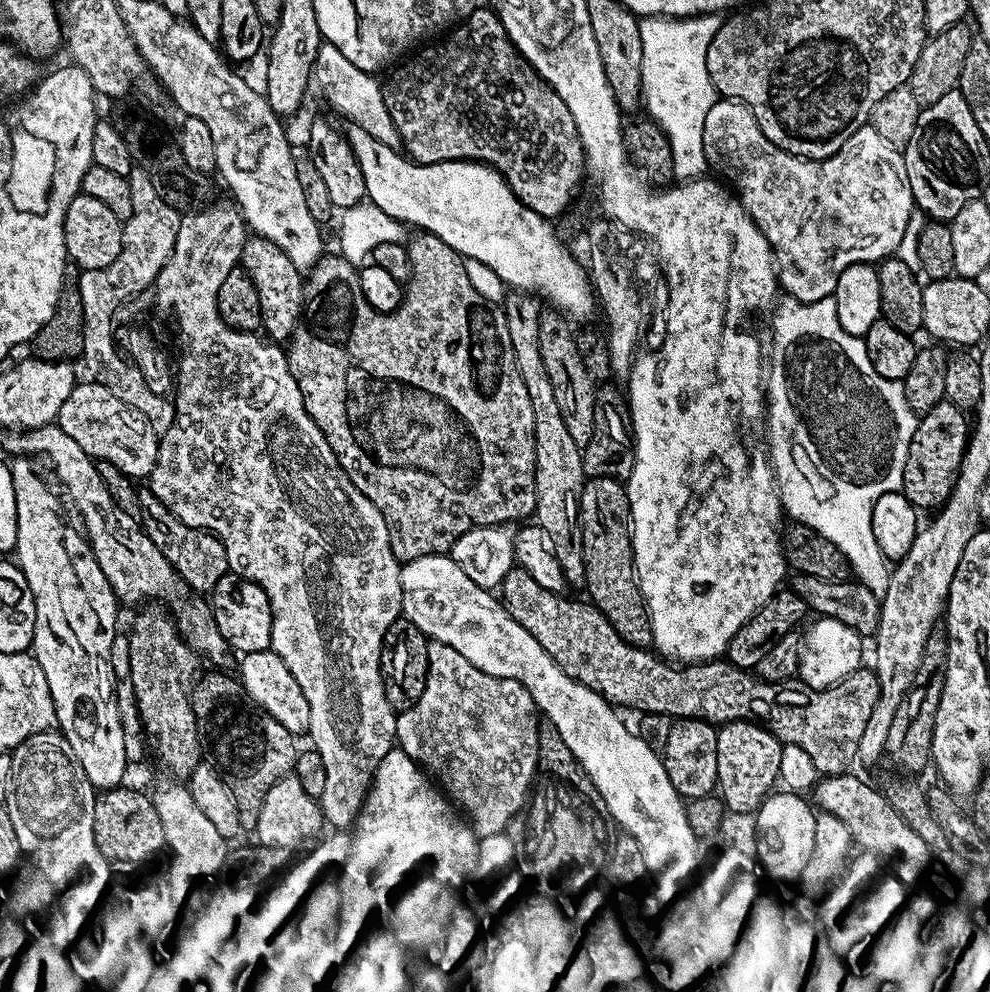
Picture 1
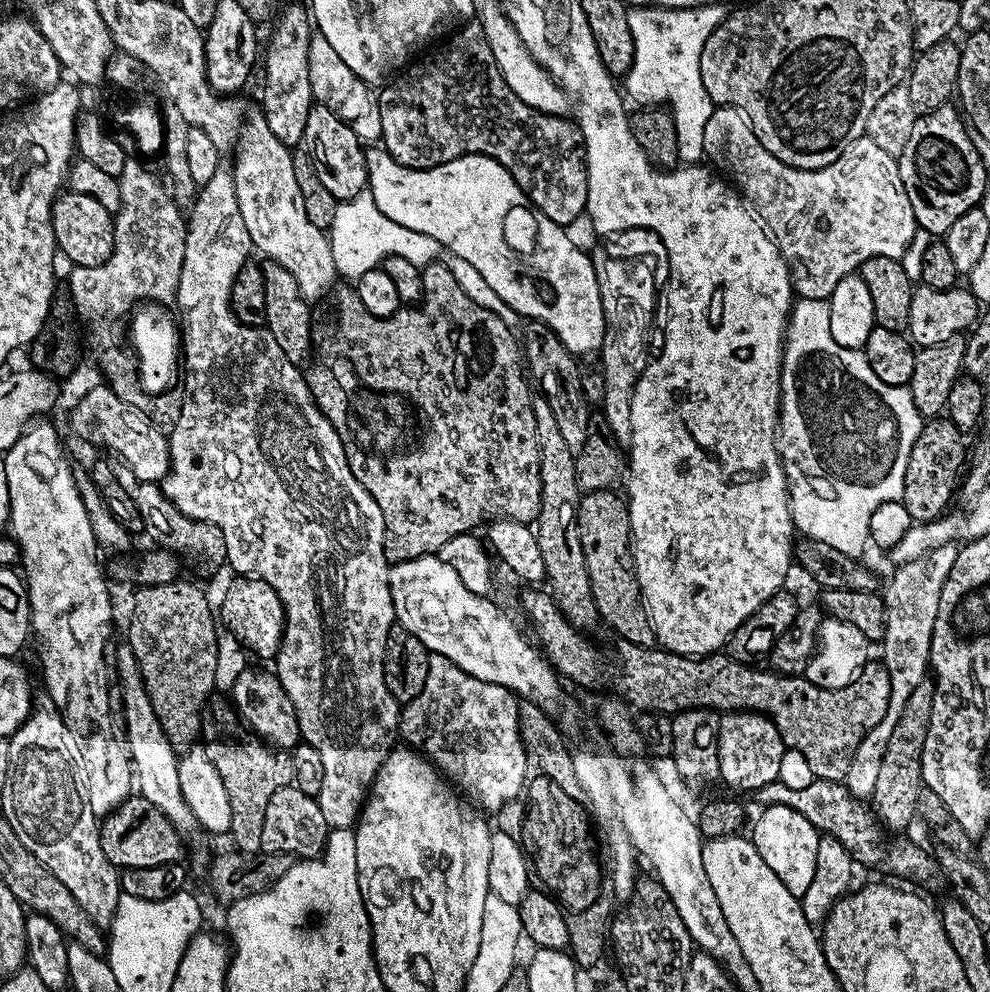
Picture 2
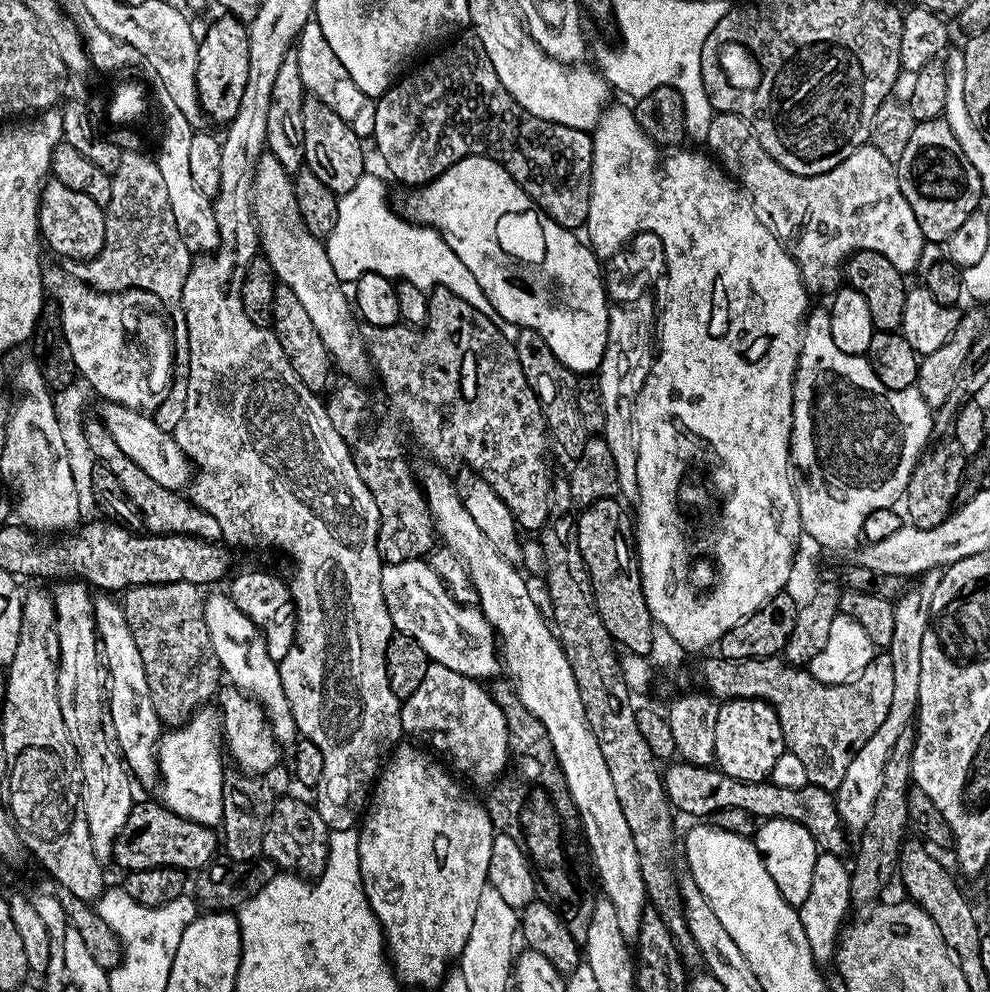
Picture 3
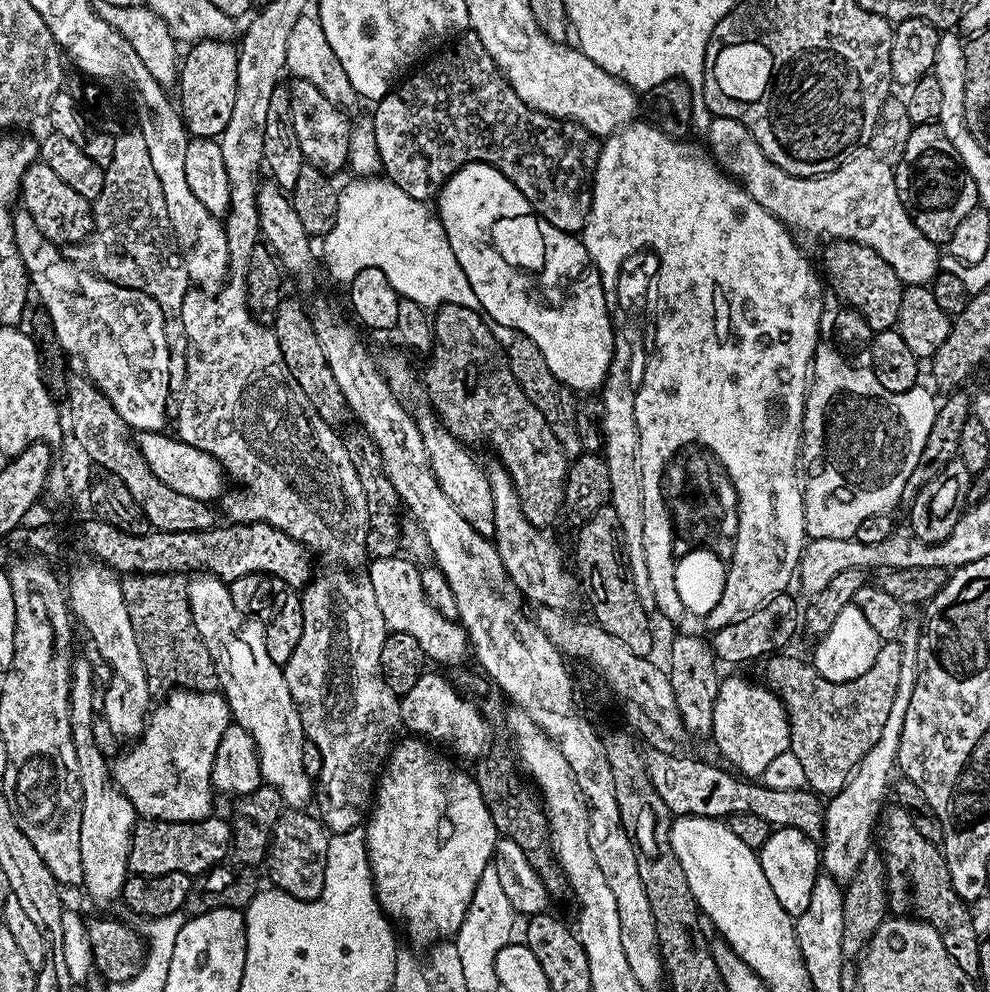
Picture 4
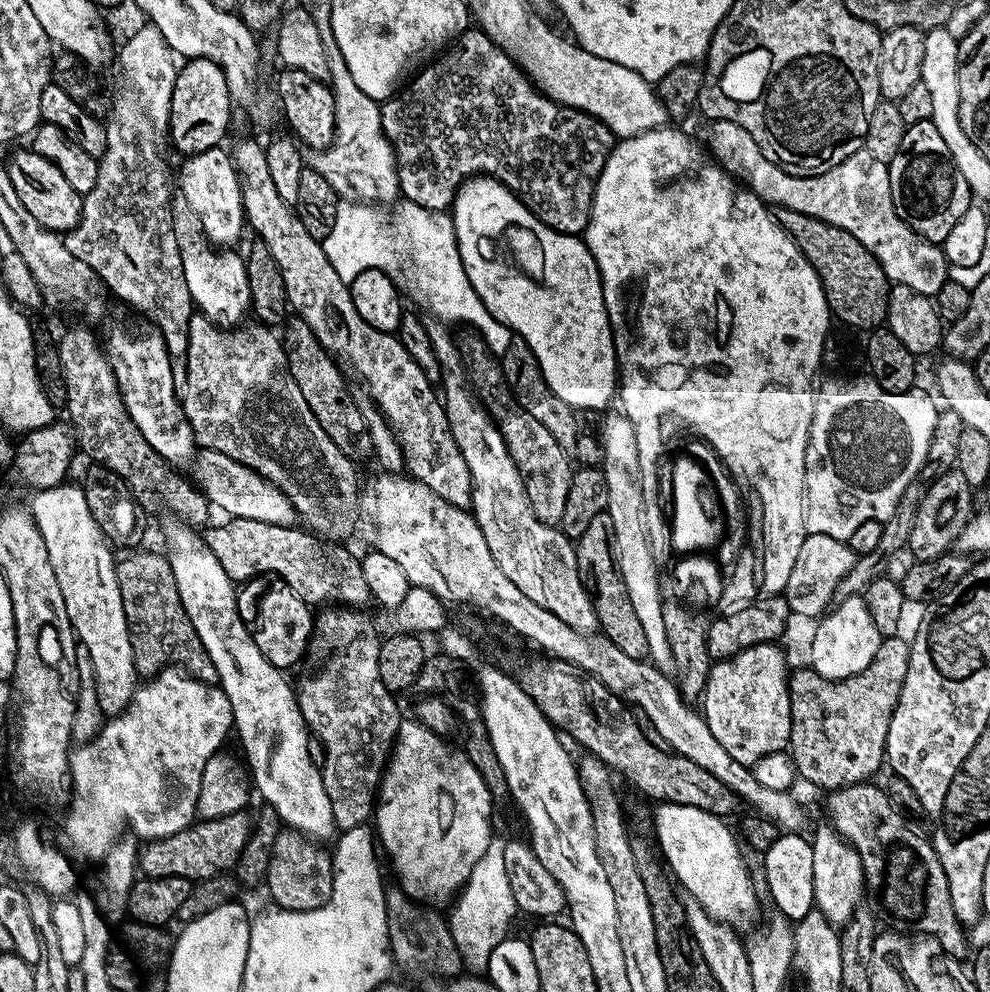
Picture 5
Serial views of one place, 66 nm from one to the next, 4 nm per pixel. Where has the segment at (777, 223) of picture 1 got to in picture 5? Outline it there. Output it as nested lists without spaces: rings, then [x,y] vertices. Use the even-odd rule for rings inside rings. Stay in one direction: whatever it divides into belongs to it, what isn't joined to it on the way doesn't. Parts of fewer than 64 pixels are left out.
[[[714,120],[711,121],[710,128],[712,128],[712,133],[708,136],[709,145],[707,144],[710,155],[713,161],[719,164],[729,176],[743,182],[769,206],[798,210],[798,214],[818,218],[830,226],[838,226],[842,230],[854,234],[854,238],[858,238],[858,242],[862,242],[862,246],[866,246],[866,250],[870,250],[870,254],[874,254],[874,258],[878,258],[882,270],[892,284],[910,286],[910,290],[914,290],[918,294],[935,297],[936,292],[942,290],[944,283],[950,279],[950,265],[947,258],[944,257],[943,247],[922,239],[914,229],[906,226],[906,222],[902,222],[902,218],[898,218],[898,214],[894,210],[894,202],[890,198],[888,165],[885,161],[874,158],[874,154],[861,150],[850,154],[850,158],[846,158],[846,162],[817,176],[791,176],[779,164],[770,162],[770,158],[766,158],[762,154],[762,150],[758,150],[758,142],[754,142],[754,138],[750,138],[750,134],[746,134],[746,130],[742,130],[742,126],[738,126],[738,122]]]

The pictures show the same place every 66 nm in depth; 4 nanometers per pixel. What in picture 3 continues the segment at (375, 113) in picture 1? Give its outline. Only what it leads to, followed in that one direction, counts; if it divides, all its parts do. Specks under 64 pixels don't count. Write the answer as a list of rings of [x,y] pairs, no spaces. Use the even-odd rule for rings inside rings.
[[[315,18],[308,20],[300,35],[296,37],[294,55],[298,62],[298,72],[302,74],[305,93],[326,102],[326,106],[330,106],[330,110],[334,110],[334,114],[338,114],[342,122],[349,124],[354,134],[358,134],[361,138],[371,137],[374,130],[376,100],[362,94],[362,90],[354,86],[354,78],[346,74],[346,66],[342,66],[342,62],[338,62],[338,58],[330,50],[330,42],[326,42],[320,23]]]

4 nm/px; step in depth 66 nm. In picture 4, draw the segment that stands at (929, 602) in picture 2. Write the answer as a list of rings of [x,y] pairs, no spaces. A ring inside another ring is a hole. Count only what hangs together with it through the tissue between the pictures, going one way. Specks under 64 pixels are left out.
[[[912,626],[905,627],[900,644],[902,668],[898,673],[898,694],[894,694],[894,706],[890,706],[886,726],[882,726],[882,734],[878,734],[878,742],[874,742],[874,746],[870,746],[868,753],[860,759],[859,766],[852,771],[852,775],[844,783],[844,789],[831,797],[823,809],[824,830],[820,848],[822,868],[827,875],[838,881],[852,880],[854,874],[860,870],[862,858],[870,851],[871,844],[868,843],[872,840],[872,827],[875,826],[879,814],[881,817],[882,809],[885,807],[884,795],[887,792],[889,795],[890,781],[893,779],[892,768],[894,772],[897,767],[898,742],[902,736],[906,710],[910,707],[910,694],[914,694],[917,650],[917,629]],[[888,779],[890,779],[889,784]],[[880,807],[882,807],[881,812]]]

